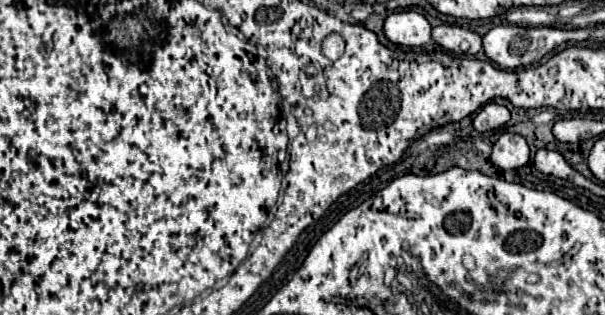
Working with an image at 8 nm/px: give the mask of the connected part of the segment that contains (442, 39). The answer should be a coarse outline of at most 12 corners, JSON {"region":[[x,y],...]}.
{"region":[[441,24],[431,36],[441,48],[473,56],[481,36]]}

